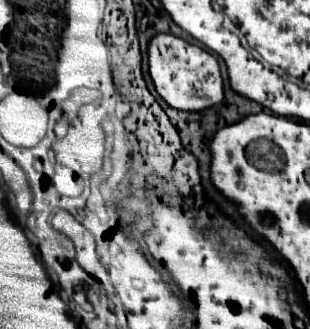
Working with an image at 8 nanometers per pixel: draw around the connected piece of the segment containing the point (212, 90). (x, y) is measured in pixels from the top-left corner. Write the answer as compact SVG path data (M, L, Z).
M158 34L150 42L148 60L150 60L150 76L154 80L154 86L158 94L168 102L168 106L196 112L196 110L206 110L224 100L222 74L218 62L210 52L202 50L200 46L194 46L170 34Z

